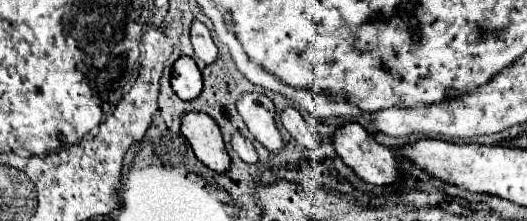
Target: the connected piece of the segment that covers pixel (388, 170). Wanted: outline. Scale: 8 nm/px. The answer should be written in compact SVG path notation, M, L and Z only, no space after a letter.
M346 123L342 129L336 131L334 135L334 147L336 147L336 153L342 157L342 161L354 169L354 173L364 179L366 183L372 183L372 185L390 185L394 183L396 179L402 177L402 169L396 161L396 153L384 145L380 145L360 123Z

